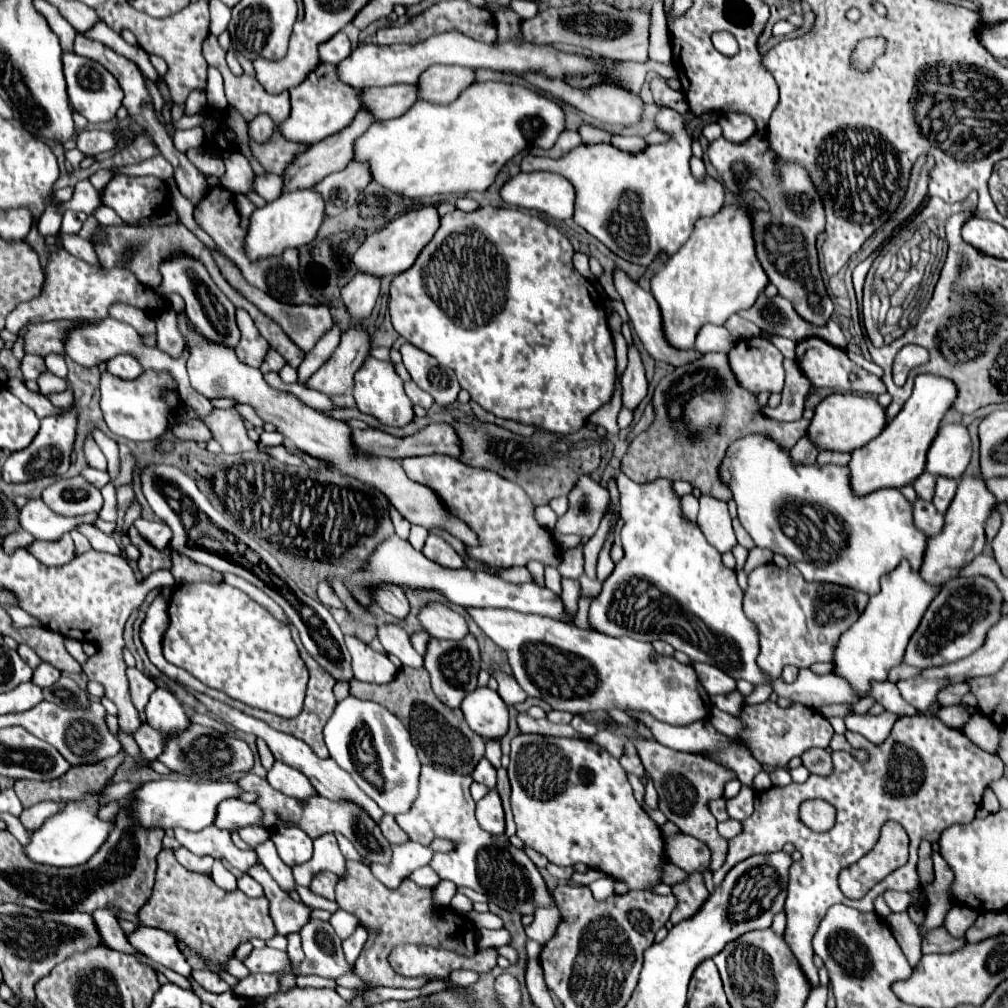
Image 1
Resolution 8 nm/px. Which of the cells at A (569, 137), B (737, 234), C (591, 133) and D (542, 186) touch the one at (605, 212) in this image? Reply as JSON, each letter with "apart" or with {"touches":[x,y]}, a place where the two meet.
{"A":{"touches":[559,156]},"B":{"touches":[692,230]},"C":{"touches":[597,142]},"D":{"touches":[562,176]}}

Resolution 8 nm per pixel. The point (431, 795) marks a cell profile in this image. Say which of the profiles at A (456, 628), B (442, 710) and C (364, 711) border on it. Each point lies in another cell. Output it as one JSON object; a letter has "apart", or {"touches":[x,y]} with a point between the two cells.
{"A":"apart","B":{"touches":[445,770]},"C":{"touches":[417,793]}}

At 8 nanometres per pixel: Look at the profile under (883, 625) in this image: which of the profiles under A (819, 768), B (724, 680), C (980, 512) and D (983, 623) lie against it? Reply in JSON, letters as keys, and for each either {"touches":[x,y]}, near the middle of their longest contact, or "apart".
{"A":"apart","B":"apart","C":{"touches":[927,580]},"D":{"touches":[907,643]}}

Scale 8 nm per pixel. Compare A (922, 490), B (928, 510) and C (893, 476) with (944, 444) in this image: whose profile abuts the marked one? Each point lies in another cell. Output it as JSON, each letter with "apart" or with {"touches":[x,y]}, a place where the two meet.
{"A":{"touches":[930,473]},"B":"apart","C":{"touches":[930,447]}}

